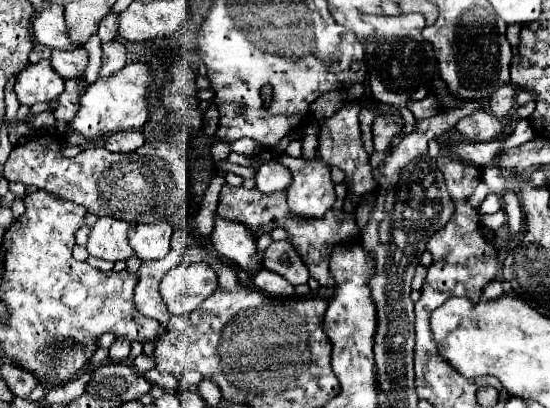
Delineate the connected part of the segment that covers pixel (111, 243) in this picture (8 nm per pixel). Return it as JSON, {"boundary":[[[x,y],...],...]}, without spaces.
{"boundary":[[[97,218],[97,222],[89,230],[89,240],[87,240],[89,254],[111,262],[127,260],[129,256],[133,256],[127,238],[129,228],[131,222],[123,222],[117,218]]]}

